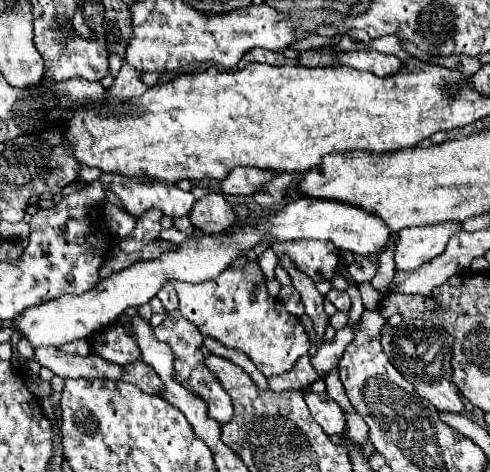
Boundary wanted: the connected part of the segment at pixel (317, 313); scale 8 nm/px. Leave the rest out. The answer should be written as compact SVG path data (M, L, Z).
M283 261L279 265L289 273L293 285L301 293L301 301L305 305L305 313L313 321L313 331L315 331L315 337L317 337L317 345L313 345L309 349L309 357L313 357L317 353L319 345L323 343L323 335L325 335L327 321L329 321L329 315L323 309L323 295L315 289L315 283L309 281L309 277L305 277L303 273L295 273L295 269L289 269L289 261Z

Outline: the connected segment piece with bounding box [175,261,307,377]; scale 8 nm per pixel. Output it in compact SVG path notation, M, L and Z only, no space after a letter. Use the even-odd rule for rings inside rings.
M257 263L245 267L229 267L221 277L201 285L175 285L179 311L183 319L193 323L201 335L213 337L225 347L245 353L265 375L283 375L293 369L295 361L307 353L307 331L301 321L285 311L281 301L271 299L265 289L265 277Z

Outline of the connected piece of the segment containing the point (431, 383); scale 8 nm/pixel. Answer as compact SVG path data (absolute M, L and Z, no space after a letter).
M409 321L399 327L385 325L381 331L381 345L391 361L391 365L415 387L415 391L435 405L437 411L443 413L463 413L463 401L459 389L451 381L451 349L453 337L443 329L435 327L431 321Z

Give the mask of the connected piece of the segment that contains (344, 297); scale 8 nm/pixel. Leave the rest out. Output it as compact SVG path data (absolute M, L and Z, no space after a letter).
M331 289L327 293L327 299L337 307L337 311L349 311L351 309L351 299L345 291L337 291L337 289Z

